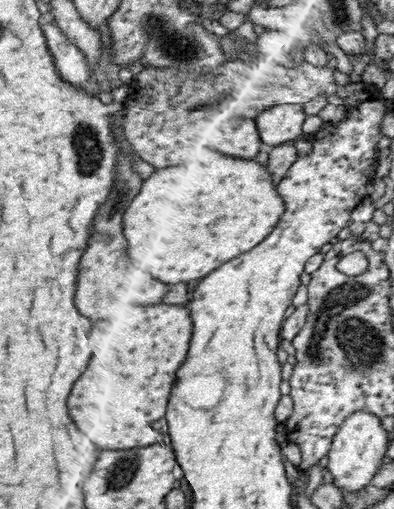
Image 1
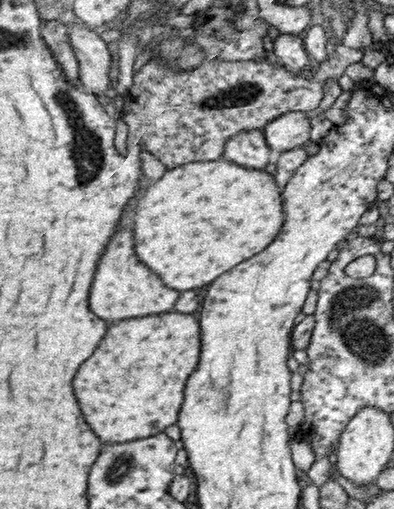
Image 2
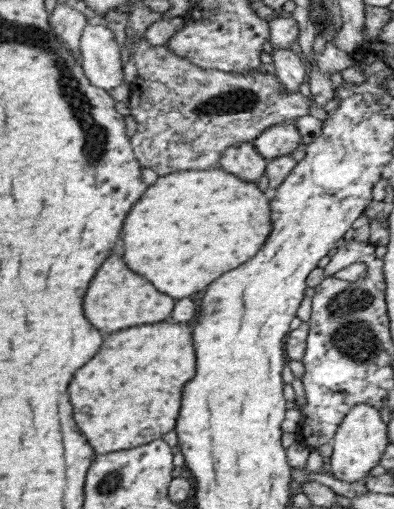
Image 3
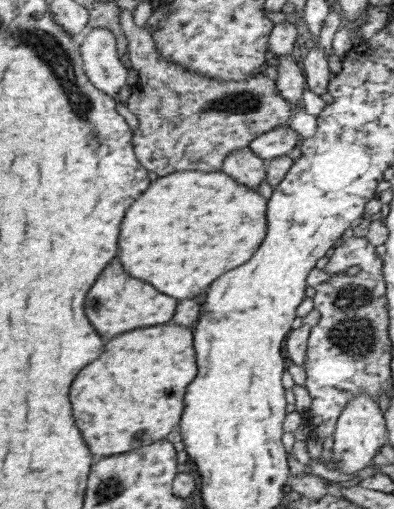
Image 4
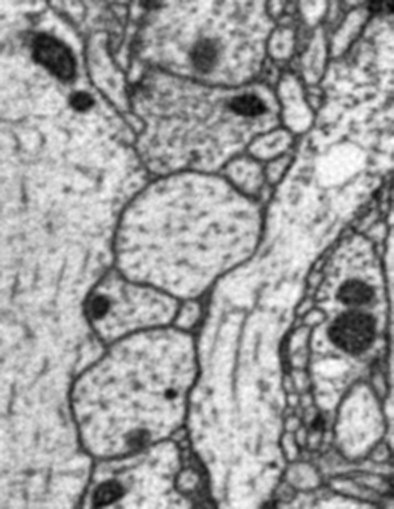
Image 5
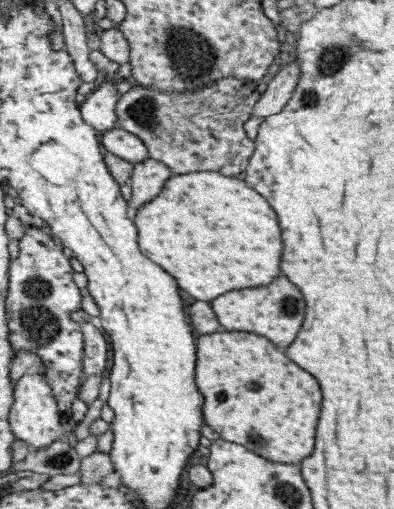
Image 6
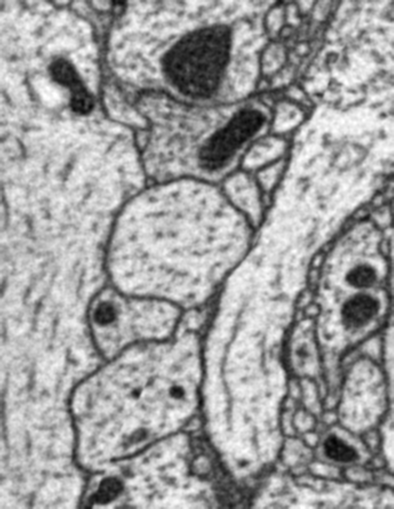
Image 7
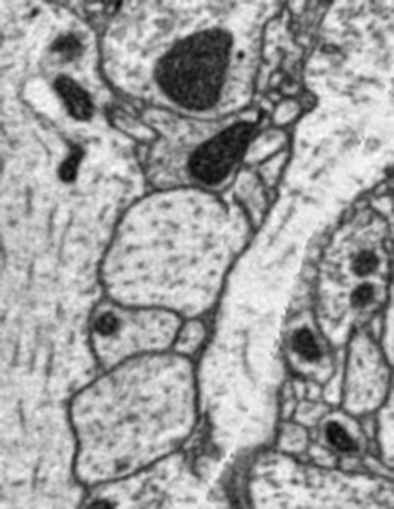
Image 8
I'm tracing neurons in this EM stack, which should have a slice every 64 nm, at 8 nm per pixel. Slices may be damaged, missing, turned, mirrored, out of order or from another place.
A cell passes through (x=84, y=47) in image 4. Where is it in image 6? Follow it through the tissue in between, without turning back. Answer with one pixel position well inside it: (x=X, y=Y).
(x=277, y=93)

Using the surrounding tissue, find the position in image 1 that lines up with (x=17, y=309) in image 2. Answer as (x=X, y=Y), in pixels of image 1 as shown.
(x=13, y=327)

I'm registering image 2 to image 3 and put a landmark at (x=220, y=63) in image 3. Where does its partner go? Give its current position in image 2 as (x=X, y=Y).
(x=227, y=57)

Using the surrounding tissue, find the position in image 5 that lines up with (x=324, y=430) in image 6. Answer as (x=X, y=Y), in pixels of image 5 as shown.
(x=69, y=430)

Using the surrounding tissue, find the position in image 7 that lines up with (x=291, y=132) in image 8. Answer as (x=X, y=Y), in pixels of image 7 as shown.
(x=288, y=141)

